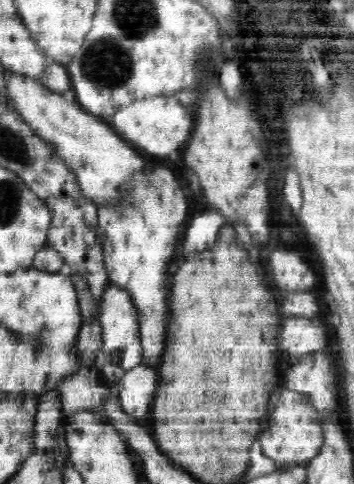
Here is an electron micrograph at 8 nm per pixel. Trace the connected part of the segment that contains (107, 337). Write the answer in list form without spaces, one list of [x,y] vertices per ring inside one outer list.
[[[113,283],[104,287],[98,309],[101,329],[100,336],[102,337],[98,366],[101,378],[105,380],[107,387],[111,389],[113,385],[119,383],[119,379],[123,379],[125,372],[129,372],[130,369],[142,363],[139,316],[129,292]]]

